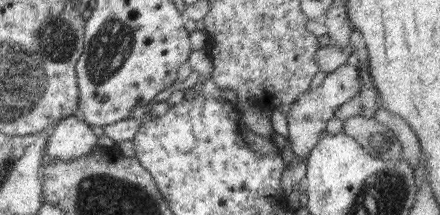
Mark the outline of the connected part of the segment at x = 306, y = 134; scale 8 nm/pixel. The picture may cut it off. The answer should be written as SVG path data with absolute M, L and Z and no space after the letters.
M351 65L340 66L332 73L326 74L320 85L306 91L296 102L291 106L291 110L286 114L287 123L289 126L289 136L292 152L297 158L308 158L310 151L316 146L320 140L320 133L325 130L327 120L334 116L334 111L338 106L356 98L359 93L358 84L359 70Z

